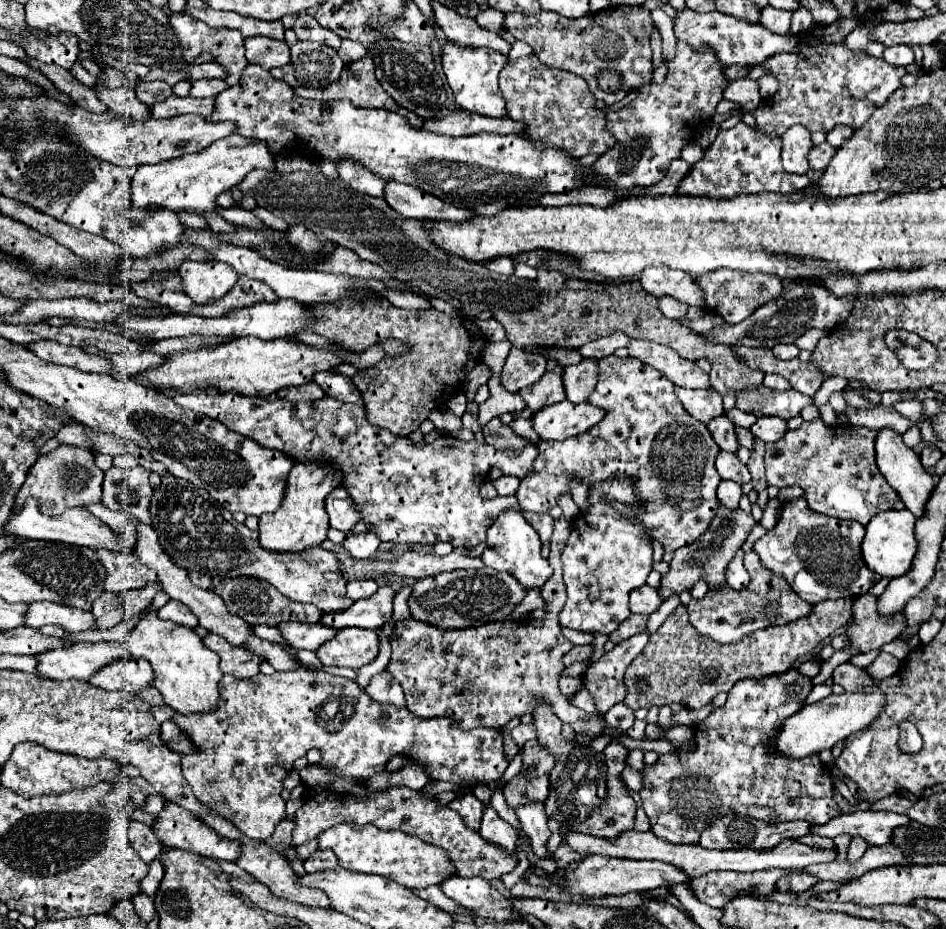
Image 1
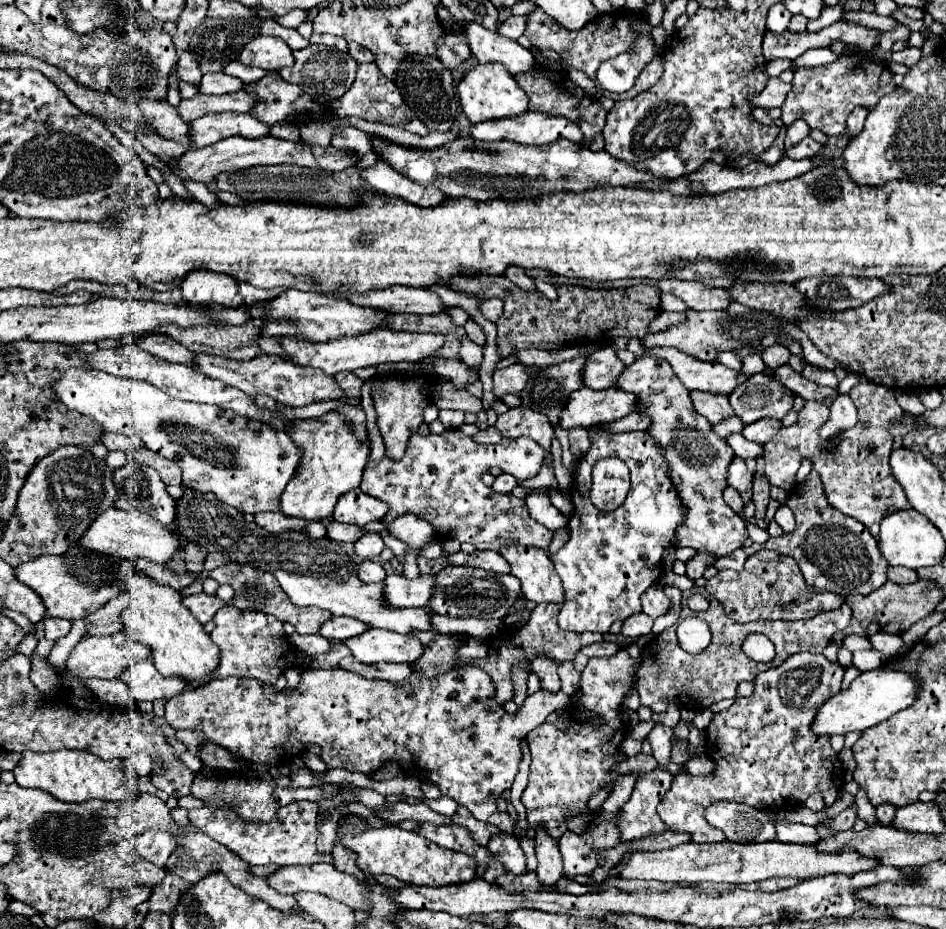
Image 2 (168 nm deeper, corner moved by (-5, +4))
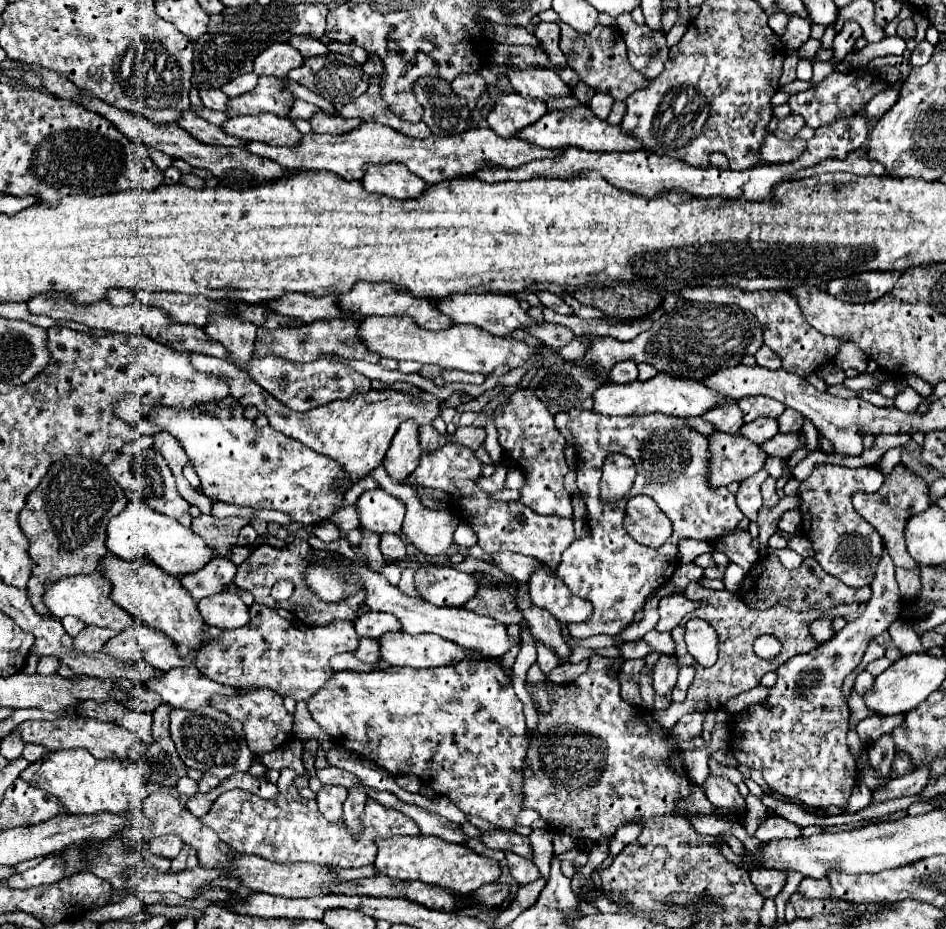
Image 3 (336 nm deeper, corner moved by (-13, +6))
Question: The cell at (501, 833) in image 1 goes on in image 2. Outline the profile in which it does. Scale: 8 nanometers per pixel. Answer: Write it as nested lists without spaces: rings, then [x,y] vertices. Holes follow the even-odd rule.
[[[496,835],[490,843],[488,849],[500,859],[504,869],[512,875],[524,875],[526,873],[526,861],[524,853],[520,849],[520,843],[516,841],[514,835]]]

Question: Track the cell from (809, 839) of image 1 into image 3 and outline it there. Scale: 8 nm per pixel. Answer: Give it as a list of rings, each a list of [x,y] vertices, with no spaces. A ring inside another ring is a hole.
[[[770,815],[756,831],[756,837],[760,841],[772,841],[772,837],[784,839],[784,837],[800,837],[800,835],[802,835],[802,827],[796,823],[790,823],[780,815]]]

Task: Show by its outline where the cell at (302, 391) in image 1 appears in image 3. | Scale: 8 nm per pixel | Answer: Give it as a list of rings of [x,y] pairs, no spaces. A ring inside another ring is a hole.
[[[262,357],[262,359],[250,359],[246,365],[240,361],[236,361],[234,365],[242,371],[246,371],[254,383],[258,383],[264,391],[274,395],[284,405],[288,405],[292,411],[308,411],[308,409],[326,405],[336,399],[348,399],[352,395],[370,391],[368,377],[364,377],[340,363],[330,363],[326,359],[318,359],[308,365],[300,365],[300,363],[284,361],[280,357]]]

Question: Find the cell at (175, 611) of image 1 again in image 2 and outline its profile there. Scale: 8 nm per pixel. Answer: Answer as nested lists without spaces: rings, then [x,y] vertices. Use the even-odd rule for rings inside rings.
[[[198,593],[198,595],[188,595],[188,597],[184,597],[184,605],[192,611],[192,615],[194,615],[200,623],[208,623],[208,621],[212,621],[212,617],[216,615],[216,611],[218,611],[220,607],[224,607],[224,601],[218,599],[216,595]]]

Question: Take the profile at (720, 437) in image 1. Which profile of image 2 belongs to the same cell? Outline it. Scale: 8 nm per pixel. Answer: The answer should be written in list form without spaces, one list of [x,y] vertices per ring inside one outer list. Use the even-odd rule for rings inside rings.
[[[732,433],[726,437],[728,445],[736,451],[736,455],[740,459],[758,459],[764,455],[764,447],[760,443],[752,443],[748,439],[744,439],[740,433]]]

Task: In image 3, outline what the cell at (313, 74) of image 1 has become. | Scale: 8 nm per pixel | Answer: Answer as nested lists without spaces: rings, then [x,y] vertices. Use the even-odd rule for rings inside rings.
[[[328,53],[324,57],[306,57],[302,67],[290,71],[290,77],[292,77],[292,81],[308,87],[310,91],[322,95],[326,101],[330,101],[334,105],[346,105],[346,103],[354,101],[370,85],[370,75],[366,75],[362,71],[360,63],[356,63],[350,57],[340,57],[336,53]]]

